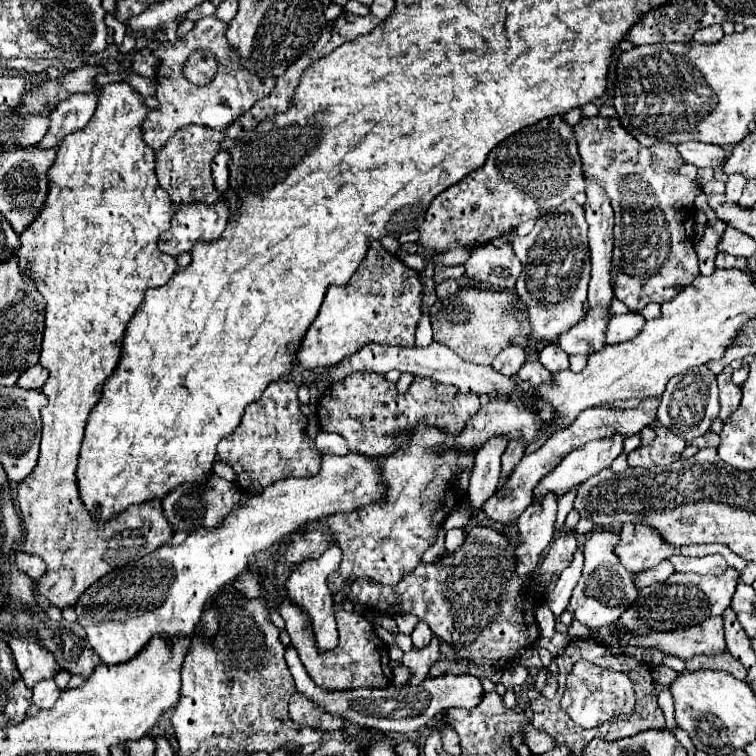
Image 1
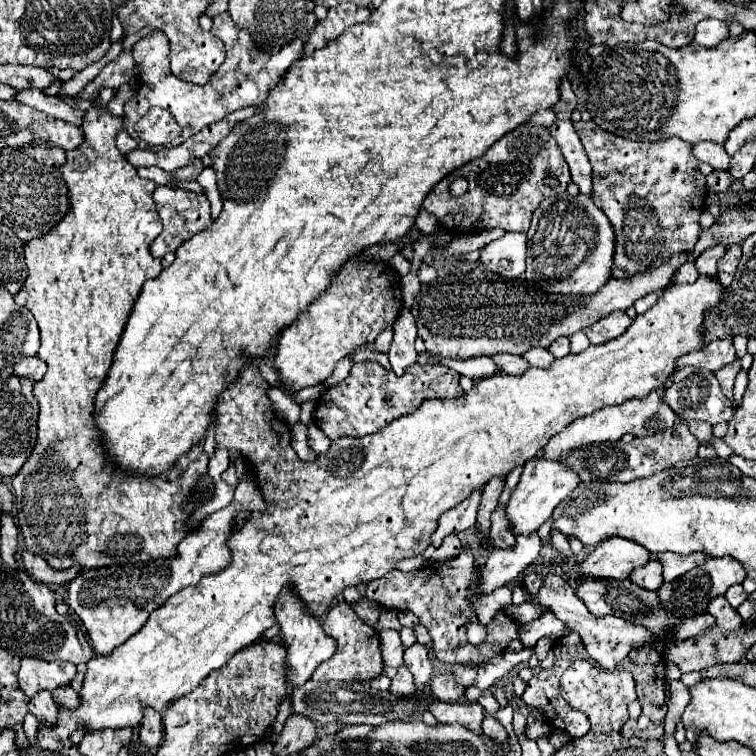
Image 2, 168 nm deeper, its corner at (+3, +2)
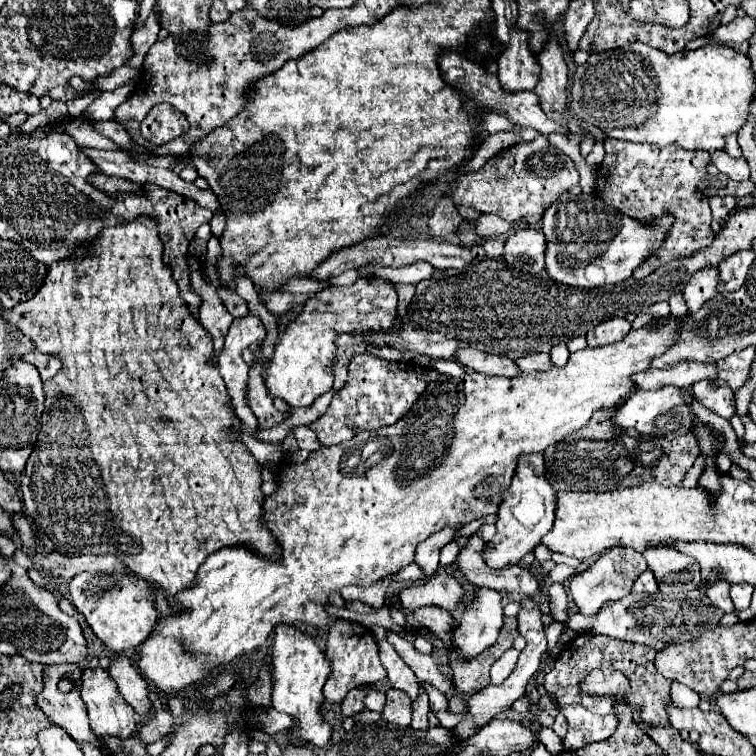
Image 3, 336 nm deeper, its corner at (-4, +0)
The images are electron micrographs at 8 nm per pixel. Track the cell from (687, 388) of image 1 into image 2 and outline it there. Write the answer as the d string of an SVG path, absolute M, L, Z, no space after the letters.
M686 367L678 369L674 373L672 385L664 393L666 405L676 413L678 419L682 421L706 421L706 423L720 423L720 421L730 421L734 407L730 401L726 401L724 393L720 391L720 385L714 377L712 371L706 369L696 369L696 367Z

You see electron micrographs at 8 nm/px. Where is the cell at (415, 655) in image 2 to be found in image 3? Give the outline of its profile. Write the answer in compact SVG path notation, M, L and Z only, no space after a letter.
M421 689L417 701L413 703L413 721L411 721L411 727L413 729L429 729L427 713L429 713L429 699L427 699L425 689Z

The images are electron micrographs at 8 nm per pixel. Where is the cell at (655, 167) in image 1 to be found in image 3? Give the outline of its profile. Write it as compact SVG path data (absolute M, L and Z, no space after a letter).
M605 139L605 159L603 163L597 167L597 187L595 193L609 205L617 207L621 213L635 217L635 219L643 219L643 221L651 221L657 219L661 215L675 215L675 225L671 227L661 251L657 251L655 255L651 255L641 267L635 269L633 277L635 279L643 279L649 273L653 273L657 267L673 261L673 259L681 259L681 257L689 257L699 249L709 247L709 243L713 243L715 233L711 231L711 209L709 209L709 201L703 199L703 195L697 191L699 181L707 175L707 163L711 161L711 155L707 151L685 151L677 145L667 145L667 147L657 147L657 145L637 145L637 143L629 143L629 141L617 141L617 139Z

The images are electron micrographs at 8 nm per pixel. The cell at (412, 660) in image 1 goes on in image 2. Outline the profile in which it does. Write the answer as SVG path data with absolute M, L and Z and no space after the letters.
M402 665L396 673L396 677L392 679L392 685L390 685L390 691L398 697L404 697L404 695L414 695L416 689L414 689L414 679L410 677L410 671Z

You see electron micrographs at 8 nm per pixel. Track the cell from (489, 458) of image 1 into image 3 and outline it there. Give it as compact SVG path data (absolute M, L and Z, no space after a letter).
M443 529L431 535L429 539L425 539L425 543L417 547L415 563L421 567L425 579L431 577L439 569L439 551L443 545L447 545L453 539L453 535L455 535L455 529Z

